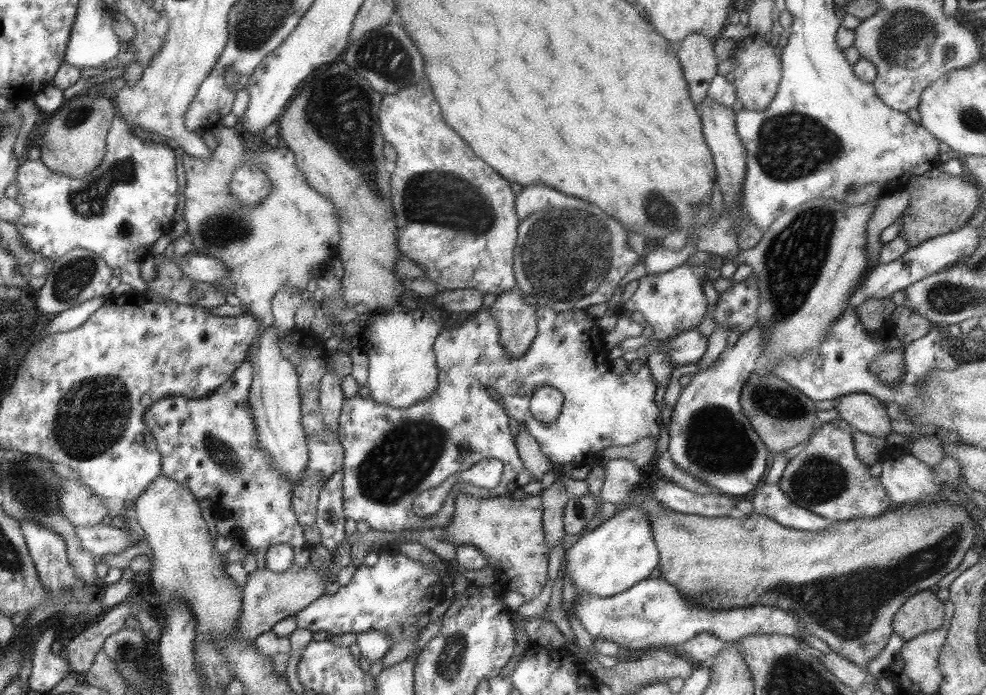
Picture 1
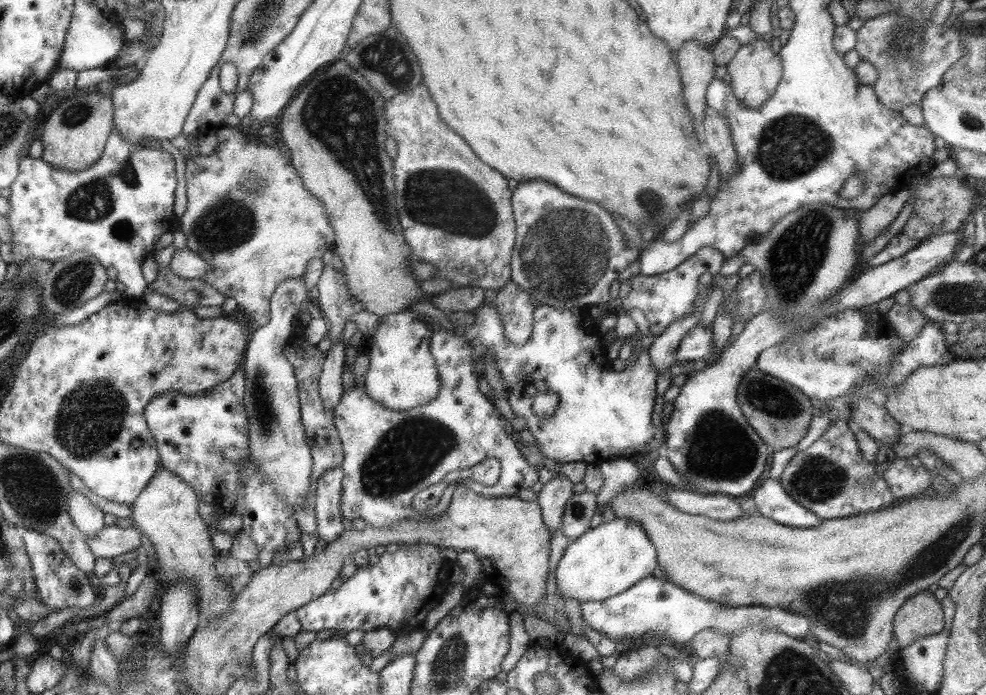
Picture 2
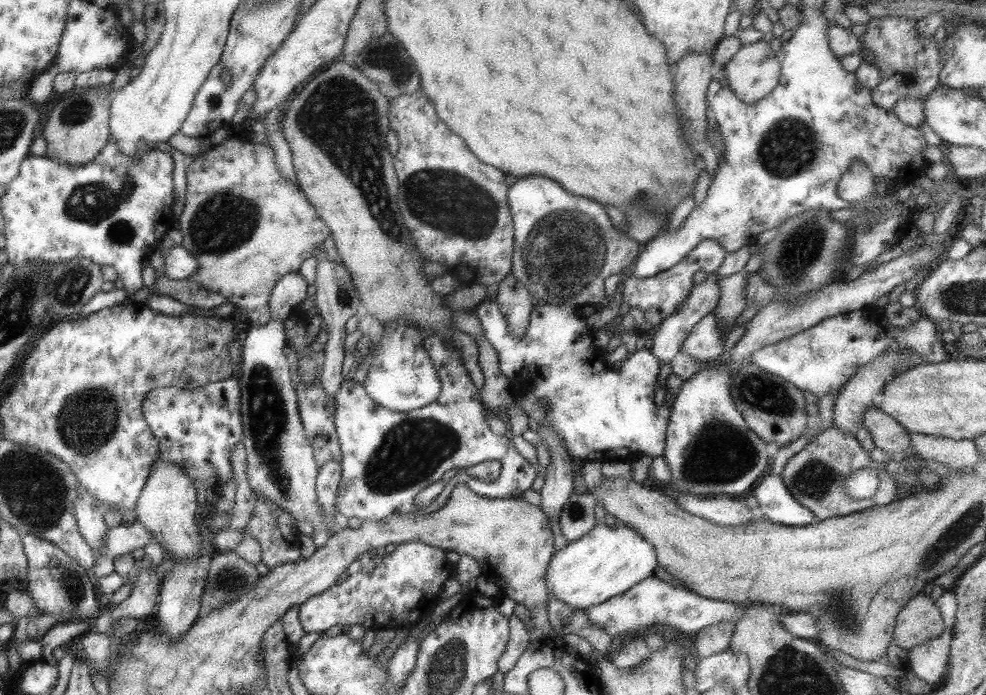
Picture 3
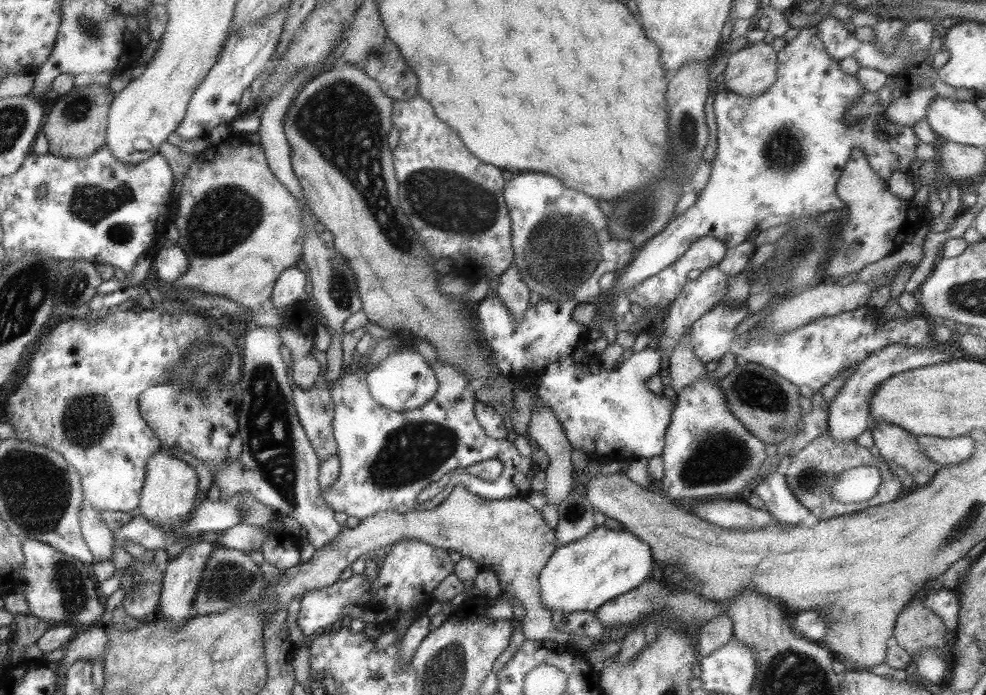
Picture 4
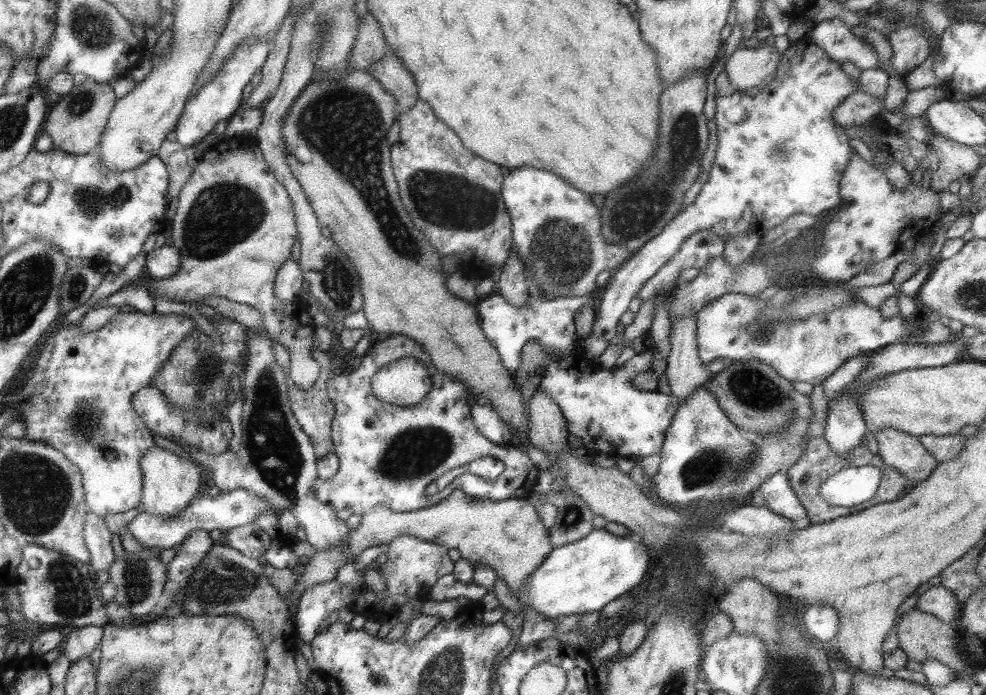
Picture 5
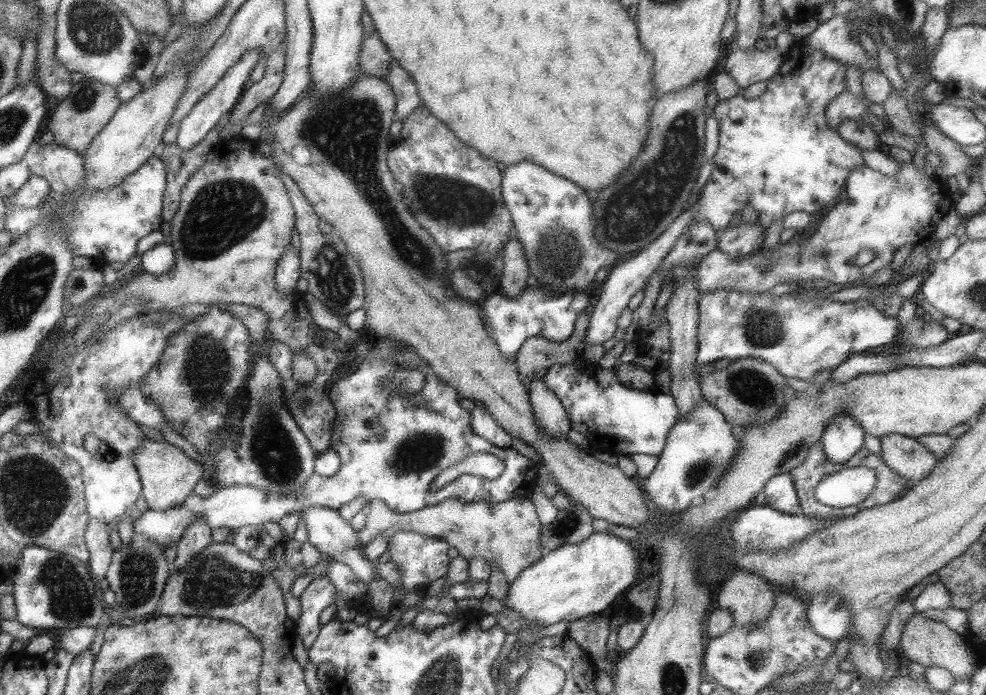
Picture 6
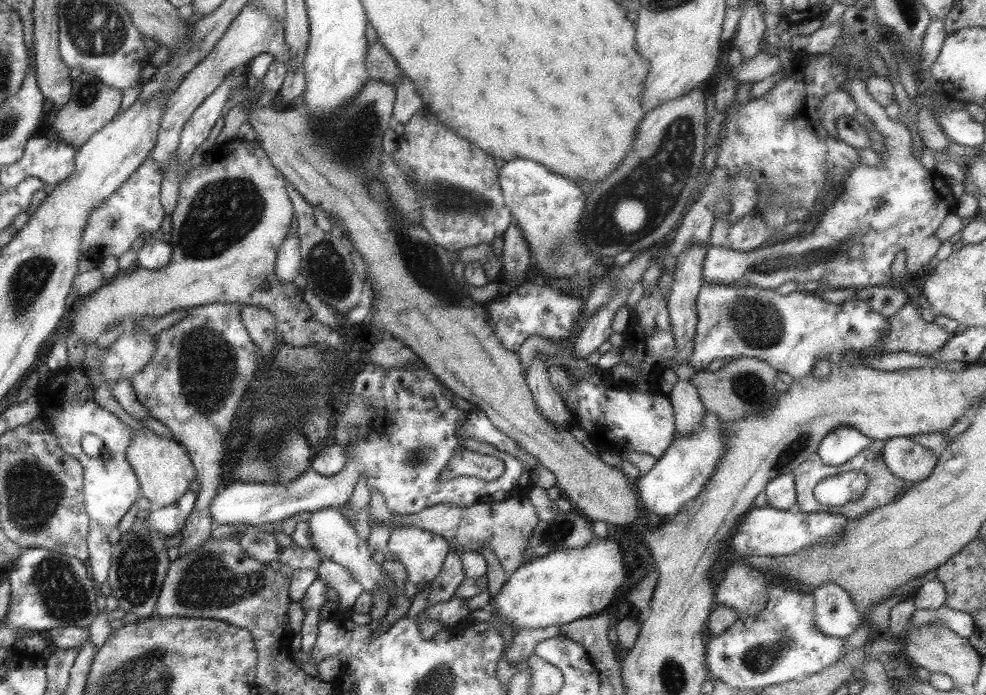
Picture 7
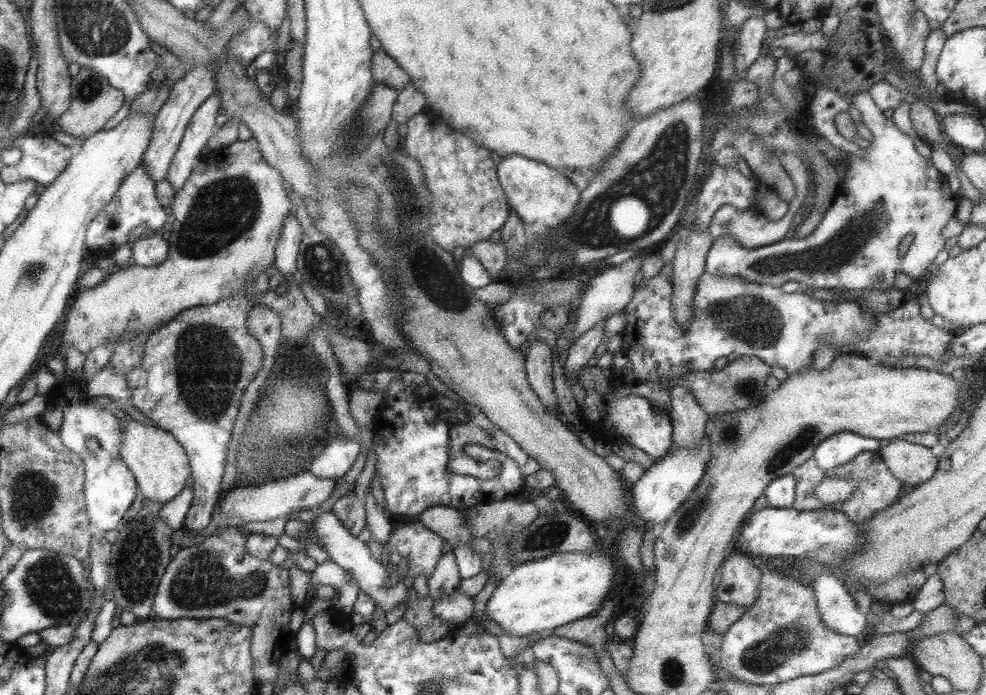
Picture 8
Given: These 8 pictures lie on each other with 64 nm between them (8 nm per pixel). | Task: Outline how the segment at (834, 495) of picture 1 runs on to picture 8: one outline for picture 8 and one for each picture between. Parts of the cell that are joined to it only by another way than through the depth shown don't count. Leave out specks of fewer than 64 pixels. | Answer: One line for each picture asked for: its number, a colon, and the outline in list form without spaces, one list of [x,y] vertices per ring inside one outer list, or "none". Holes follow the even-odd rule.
2: [[[833,420],[823,434],[803,452],[797,452],[785,466],[779,482],[783,490],[803,508],[811,510],[821,520],[837,520],[859,514],[869,514],[895,504],[891,490],[883,478],[877,474],[877,464],[863,460],[855,442],[855,430],[849,422]]]
3: [[[827,428],[825,432],[821,432],[813,442],[809,442],[803,450],[799,450],[793,458],[789,458],[789,462],[785,464],[783,472],[779,474],[785,488],[791,492],[791,496],[805,506],[807,510],[811,510],[815,514],[815,518],[821,520],[829,520],[835,516],[851,516],[855,512],[863,512],[869,508],[877,508],[877,506],[887,506],[891,502],[897,500],[897,484],[893,478],[887,476],[887,472],[883,470],[883,462],[877,464],[869,458],[869,452],[865,452],[859,442],[855,440],[855,434],[845,434],[839,428]],[[861,468],[869,468],[875,470],[877,474],[877,490],[875,494],[871,494],[869,498],[863,500],[853,500],[845,488],[843,482]]]
4: [[[829,434],[817,436],[815,440],[811,440],[809,444],[805,444],[797,454],[793,454],[789,458],[789,462],[783,466],[783,474],[785,474],[787,488],[801,502],[801,506],[805,506],[813,516],[819,518],[819,522],[831,520],[831,518],[839,518],[839,516],[849,516],[849,514],[861,512],[861,510],[871,508],[871,506],[895,502],[897,496],[899,496],[901,486],[907,484],[907,482],[897,482],[897,478],[889,472],[889,464],[883,462],[881,458],[873,458],[869,454],[869,450],[863,448],[863,446],[859,446],[855,440],[845,442],[845,444],[835,444],[835,440]],[[859,466],[875,466],[881,472],[881,484],[877,488],[877,494],[873,498],[869,498],[867,502],[853,502],[853,504],[837,502],[833,498],[833,494],[829,492],[829,486],[837,480],[837,476],[841,472],[851,470],[851,468],[859,468]]]
5: [[[807,438],[807,442],[805,442],[805,452],[795,460],[795,464],[793,464],[789,470],[785,470],[785,474],[787,474],[787,480],[789,480],[791,490],[795,492],[795,496],[797,496],[799,502],[801,502],[801,506],[805,508],[805,512],[807,512],[811,524],[831,522],[831,520],[835,520],[835,518],[839,518],[839,516],[849,516],[849,514],[853,514],[853,512],[861,512],[861,510],[871,508],[871,506],[875,506],[875,504],[895,502],[895,500],[901,496],[901,492],[903,492],[903,488],[905,488],[905,484],[907,484],[907,478],[903,478],[901,472],[897,472],[895,468],[883,464],[875,454],[871,454],[871,452],[867,450],[867,446],[859,444],[859,446],[851,448],[849,452],[845,452],[843,456],[839,456],[839,454],[835,454],[835,452],[829,448],[829,444],[827,444],[825,438]],[[871,464],[881,470],[881,482],[879,482],[879,488],[877,488],[877,492],[875,492],[875,496],[873,496],[871,500],[867,500],[867,502],[863,502],[863,504],[857,504],[857,506],[851,506],[851,508],[843,508],[843,506],[831,506],[831,504],[827,504],[827,502],[819,496],[819,486],[821,486],[829,476],[833,476],[835,472],[839,472],[839,470],[843,470],[843,468],[871,466]]]
6: [[[813,444],[813,446],[809,448],[809,452],[807,452],[805,460],[803,460],[799,466],[795,466],[789,474],[793,476],[793,486],[795,486],[795,492],[797,492],[797,498],[799,498],[801,514],[803,514],[803,516],[807,516],[807,518],[817,518],[817,520],[823,520],[823,518],[831,518],[831,520],[851,518],[851,516],[855,516],[855,514],[857,514],[857,512],[861,512],[861,510],[867,510],[867,508],[873,508],[873,506],[881,506],[881,504],[889,504],[889,502],[893,502],[895,498],[899,498],[899,496],[901,496],[901,490],[903,490],[903,486],[905,486],[905,482],[907,482],[905,478],[897,476],[889,466],[885,466],[885,462],[883,462],[877,454],[871,454],[871,452],[867,452],[865,448],[859,448],[859,452],[857,452],[851,460],[847,460],[847,464],[835,464],[835,462],[831,462],[831,460],[827,460],[827,458],[825,458],[821,444]],[[843,466],[853,466],[853,468],[855,468],[855,466],[869,466],[871,470],[875,470],[875,474],[877,474],[877,484],[875,484],[873,492],[865,498],[865,502],[861,502],[861,504],[857,504],[857,506],[831,508],[831,506],[819,504],[819,502],[815,500],[815,486],[817,486],[825,476],[835,474],[835,472],[837,472],[839,468],[843,468]]]
7: [[[869,448],[863,450],[863,452],[859,452],[859,454],[855,454],[855,456],[851,458],[851,464],[845,466],[845,468],[831,468],[831,466],[823,464],[821,458],[819,458],[817,454],[811,454],[811,456],[809,456],[803,464],[799,464],[791,474],[795,476],[795,498],[797,498],[797,510],[799,510],[799,512],[803,512],[803,514],[817,514],[817,512],[841,514],[841,516],[847,518],[847,522],[849,522],[849,520],[855,520],[855,518],[859,518],[859,516],[863,516],[865,512],[871,512],[873,508],[881,508],[881,506],[891,504],[891,502],[897,498],[899,490],[903,488],[903,480],[897,478],[897,476],[893,476],[893,474],[889,472],[889,468],[885,466],[883,458],[881,458],[877,452],[871,452]],[[849,468],[865,468],[867,474],[869,474],[869,486],[867,486],[863,498],[857,500],[857,502],[843,504],[843,506],[833,506],[833,508],[829,508],[829,506],[821,506],[821,504],[815,500],[815,496],[813,496],[813,488],[815,488],[823,478],[827,478],[827,476],[835,476],[835,474],[839,474],[841,470],[849,470]]]
8: [[[863,452],[859,456],[855,456],[851,462],[839,466],[839,468],[833,468],[829,472],[817,468],[815,460],[813,458],[807,458],[799,468],[795,468],[793,472],[793,478],[795,478],[795,502],[793,502],[793,508],[799,510],[799,512],[815,512],[815,510],[837,510],[837,512],[843,512],[853,524],[861,524],[865,520],[869,520],[871,516],[875,516],[875,512],[881,512],[881,510],[887,510],[899,496],[899,490],[903,486],[901,480],[897,480],[883,464],[879,452]],[[827,478],[843,478],[843,480],[853,480],[855,482],[855,494],[851,498],[847,498],[845,502],[837,502],[837,504],[829,504],[825,506],[823,502],[819,502],[815,498],[815,488],[819,482],[823,482]]]

